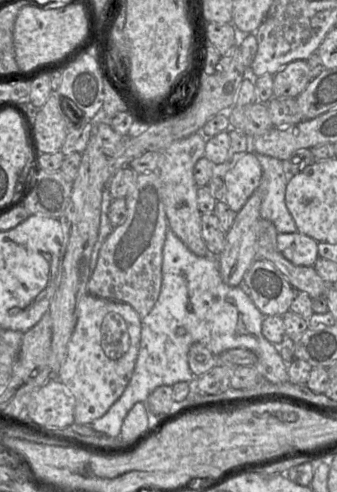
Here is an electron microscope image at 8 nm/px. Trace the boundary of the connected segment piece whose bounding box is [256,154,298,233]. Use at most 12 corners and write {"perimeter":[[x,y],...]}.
{"perimeter":[[256,155],[263,171],[261,218],[298,232],[285,202],[286,161]]}

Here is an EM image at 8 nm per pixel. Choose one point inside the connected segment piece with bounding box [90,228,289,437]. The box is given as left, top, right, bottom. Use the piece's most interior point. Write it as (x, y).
(194, 305)

